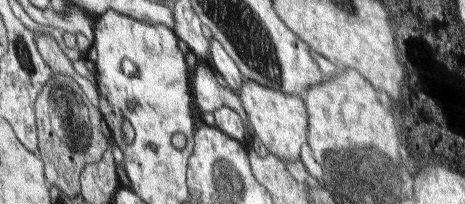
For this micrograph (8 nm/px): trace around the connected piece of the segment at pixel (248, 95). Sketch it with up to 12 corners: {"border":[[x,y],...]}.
{"border":[[246,78],[237,95],[270,154],[308,143],[302,97]]}

